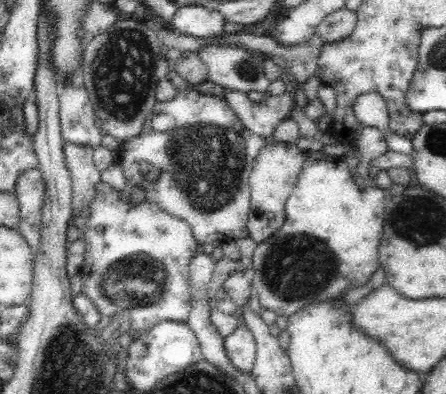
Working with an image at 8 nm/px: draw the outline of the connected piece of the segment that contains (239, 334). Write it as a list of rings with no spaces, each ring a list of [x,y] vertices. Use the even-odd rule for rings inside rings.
[[[239,319],[237,329],[224,338],[229,360],[242,374],[250,372],[255,363],[257,342],[253,337],[253,332]]]

